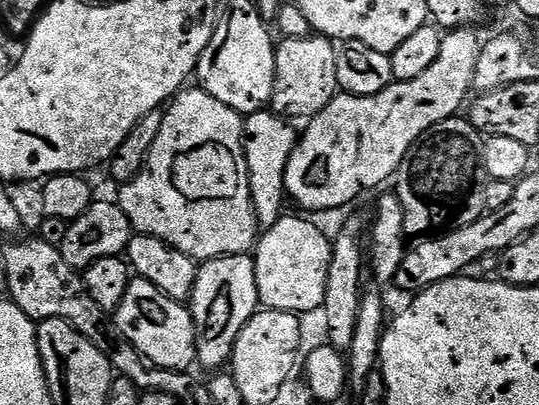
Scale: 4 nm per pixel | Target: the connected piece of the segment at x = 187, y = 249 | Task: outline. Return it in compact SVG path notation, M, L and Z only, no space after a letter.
M186 87L181 90L165 106L162 114L162 126L160 135L156 135L156 143L152 143L152 151L146 160L146 166L136 175L134 181L121 186L122 194L116 197L117 204L121 205L124 215L128 215L130 228L135 234L143 233L149 237L155 237L161 241L167 241L176 251L184 251L192 260L199 263L210 261L213 257L231 257L241 253L250 253L255 248L256 242L260 236L260 226L258 220L254 217L254 208L250 202L250 184L248 183L248 163L244 159L244 143L242 142L242 122L243 118L232 107L224 107L220 99L212 99L201 87Z

